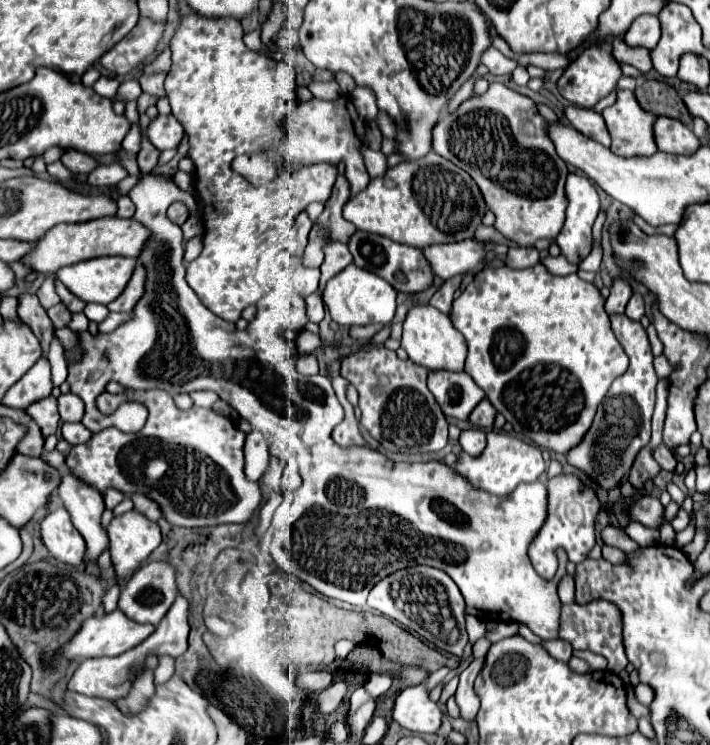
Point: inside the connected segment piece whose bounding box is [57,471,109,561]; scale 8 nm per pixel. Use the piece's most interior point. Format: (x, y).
(85, 504)

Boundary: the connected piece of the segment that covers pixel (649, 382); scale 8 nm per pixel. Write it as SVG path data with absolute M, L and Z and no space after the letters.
M627 315L611 317L613 333L629 357L629 369L617 381L613 381L603 403L597 407L593 425L583 435L581 443L567 451L567 463L589 475L601 489L611 491L621 485L629 475L629 469L637 453L651 439L651 415L655 409L655 385L657 375L653 369L653 355L647 341L647 333L639 321L631 321Z

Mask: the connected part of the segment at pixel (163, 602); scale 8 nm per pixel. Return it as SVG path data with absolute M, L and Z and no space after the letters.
M155 561L149 565L143 565L137 569L137 573L131 575L121 587L121 595L117 601L117 609L123 611L131 621L135 623L149 623L157 625L161 617L165 617L169 603L173 603L173 597L177 595L177 583L175 583L175 569L169 563Z

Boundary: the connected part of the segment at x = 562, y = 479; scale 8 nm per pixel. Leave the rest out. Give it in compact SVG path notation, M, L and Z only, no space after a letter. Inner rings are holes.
M559 475L547 481L547 517L539 533L529 545L529 559L533 567L539 569L539 575L551 575L557 571L555 549L563 547L569 555L569 561L579 563L587 559L587 553L595 545L595 517L601 509L595 489L583 483L577 475Z

